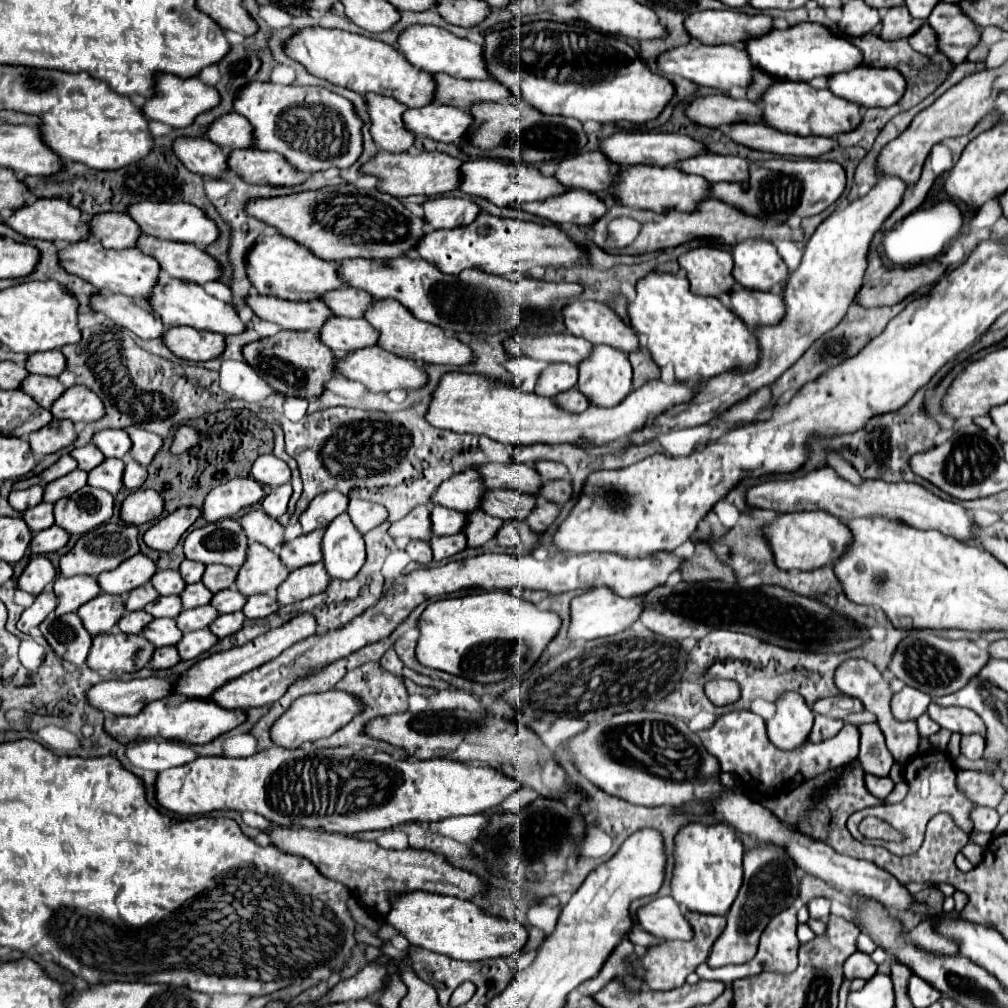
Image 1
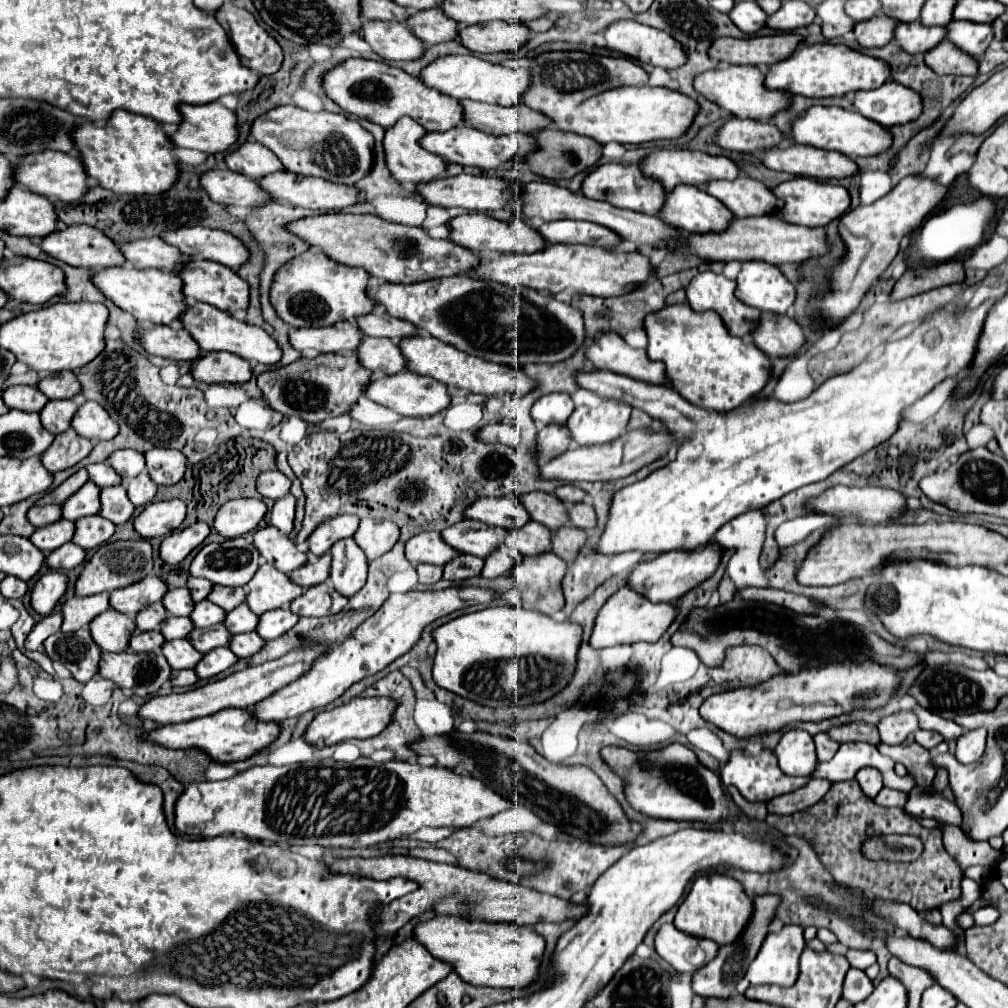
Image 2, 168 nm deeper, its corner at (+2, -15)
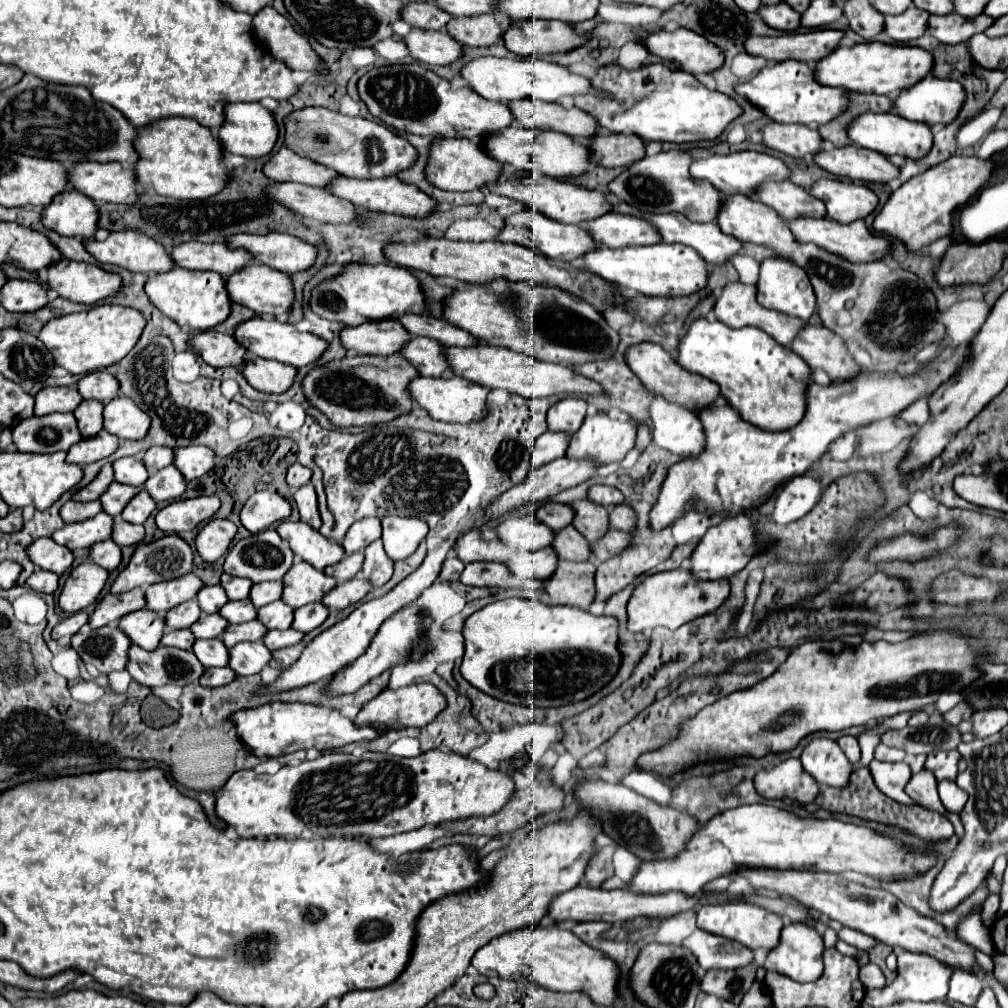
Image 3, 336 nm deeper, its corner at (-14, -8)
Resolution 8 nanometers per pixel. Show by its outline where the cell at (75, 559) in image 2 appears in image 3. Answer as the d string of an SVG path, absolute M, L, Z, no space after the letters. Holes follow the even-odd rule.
M102 540L100 544L88 548L88 558L106 570L114 570L120 564L122 554L118 544L114 544L112 540Z

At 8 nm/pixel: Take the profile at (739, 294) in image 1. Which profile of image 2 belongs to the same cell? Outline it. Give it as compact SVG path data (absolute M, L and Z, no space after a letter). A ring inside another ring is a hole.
M762 315L760 327L752 333L752 341L772 359L796 357L806 343L802 327L786 315Z

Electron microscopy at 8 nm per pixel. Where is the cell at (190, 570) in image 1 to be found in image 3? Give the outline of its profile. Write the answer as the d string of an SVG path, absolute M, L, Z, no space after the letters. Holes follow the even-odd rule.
M222 574L220 576L220 586L226 590L226 596L230 600L242 600L242 598L248 598L252 582L246 580L246 578L236 578L236 576Z

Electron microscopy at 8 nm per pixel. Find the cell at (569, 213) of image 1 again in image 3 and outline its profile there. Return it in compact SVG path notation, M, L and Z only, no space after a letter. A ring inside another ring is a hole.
M610 212L596 220L586 222L586 226L598 246L624 248L630 244L646 246L660 242L660 234L656 232L656 228L638 216L624 216Z

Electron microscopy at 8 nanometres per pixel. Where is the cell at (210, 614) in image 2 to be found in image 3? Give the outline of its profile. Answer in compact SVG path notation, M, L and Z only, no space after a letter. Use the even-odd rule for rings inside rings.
M230 600L220 608L220 616L224 616L230 624L240 624L256 618L256 608L250 600Z

